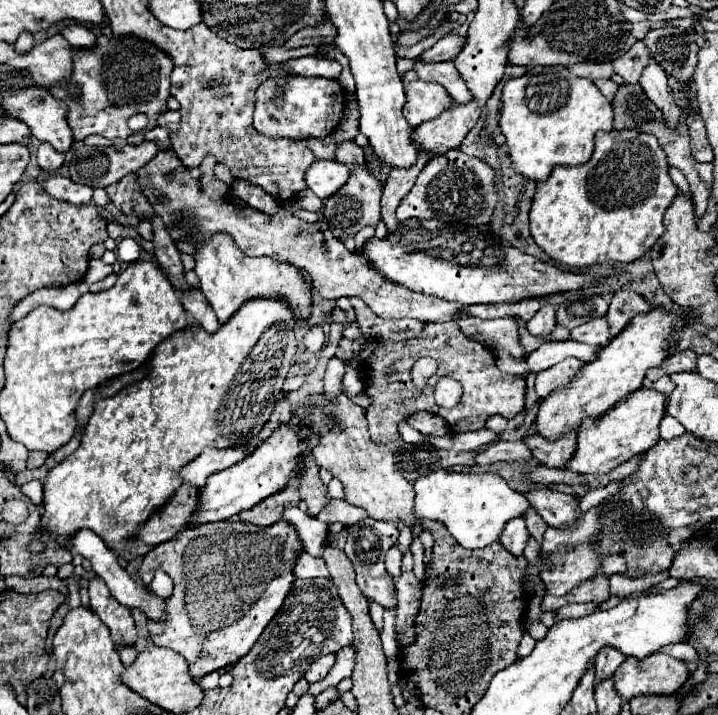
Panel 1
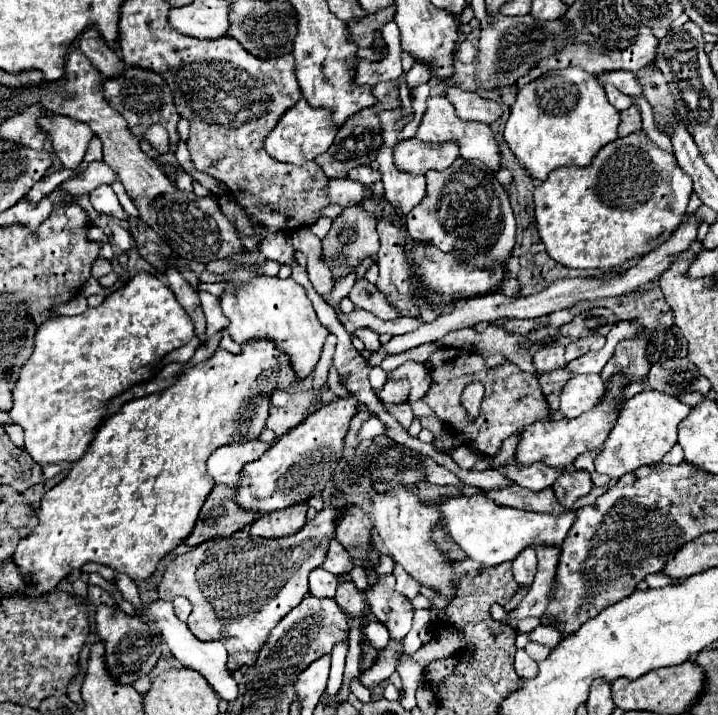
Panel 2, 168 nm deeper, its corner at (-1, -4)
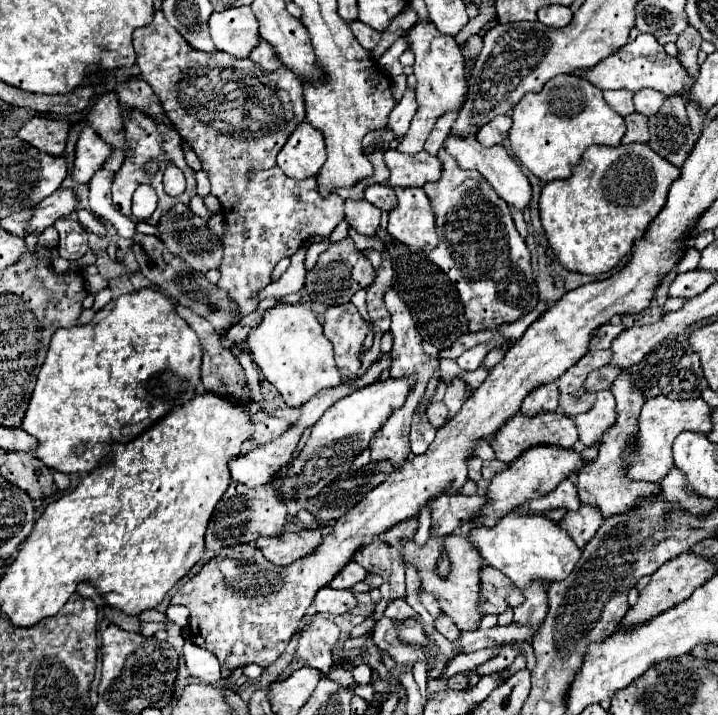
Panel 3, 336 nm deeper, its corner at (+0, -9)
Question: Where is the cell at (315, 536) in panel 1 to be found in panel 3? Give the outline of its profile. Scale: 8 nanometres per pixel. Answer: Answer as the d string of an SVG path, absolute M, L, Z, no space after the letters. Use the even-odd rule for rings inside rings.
M350 561L330 583L332 589L352 589L356 583L366 579L366 569L360 567L356 561Z

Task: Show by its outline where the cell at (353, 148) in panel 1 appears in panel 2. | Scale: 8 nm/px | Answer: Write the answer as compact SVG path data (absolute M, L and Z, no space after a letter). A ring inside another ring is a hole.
M357 166L353 170L349 170L349 178L365 184L365 186L373 186L377 180L381 180L379 170L373 170L371 166Z

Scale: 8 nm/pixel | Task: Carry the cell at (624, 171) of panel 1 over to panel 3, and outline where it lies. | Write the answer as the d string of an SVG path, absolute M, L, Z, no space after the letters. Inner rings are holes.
M644 143L618 147L588 147L572 175L562 181L550 181L548 185L544 185L540 195L540 219L556 259L570 271L590 275L606 273L616 267L620 259L630 253L634 241L644 235L648 223L662 211L670 185L680 177L678 173L678 167L658 157Z

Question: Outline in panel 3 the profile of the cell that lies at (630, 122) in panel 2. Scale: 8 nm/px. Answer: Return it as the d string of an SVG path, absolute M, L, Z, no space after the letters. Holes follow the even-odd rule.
M630 113L624 117L626 121L626 135L622 137L622 143L648 143L648 117L640 113Z

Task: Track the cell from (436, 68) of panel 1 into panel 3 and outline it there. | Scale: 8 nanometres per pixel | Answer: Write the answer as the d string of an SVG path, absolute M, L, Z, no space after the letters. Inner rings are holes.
M500 115L496 117L492 123L484 125L484 129L480 129L480 133L476 135L476 139L484 145L484 147L492 147L492 145L502 145L504 139L508 137L508 131L512 127L510 117Z

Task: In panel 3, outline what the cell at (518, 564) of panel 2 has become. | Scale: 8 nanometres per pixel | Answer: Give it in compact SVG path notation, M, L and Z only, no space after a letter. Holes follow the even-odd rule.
M530 585L524 591L524 605L514 609L514 623L516 625L530 625L534 631L544 623L548 613L548 597L544 585Z

